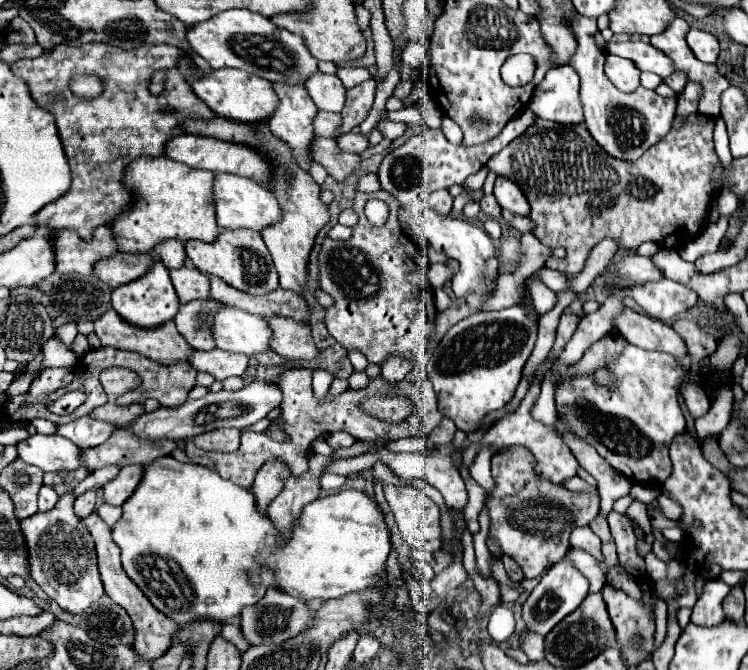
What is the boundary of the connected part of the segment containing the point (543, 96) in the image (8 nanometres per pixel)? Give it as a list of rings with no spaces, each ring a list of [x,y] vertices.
[[[570,64],[552,68],[536,86],[528,108],[538,118],[556,124],[582,124],[584,115],[578,90],[580,78]]]

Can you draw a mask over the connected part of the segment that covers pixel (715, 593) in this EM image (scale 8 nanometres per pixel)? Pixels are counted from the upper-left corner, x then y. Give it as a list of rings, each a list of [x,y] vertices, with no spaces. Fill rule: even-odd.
[[[708,580],[692,610],[692,622],[698,626],[716,626],[724,620],[722,600],[732,588],[722,580]]]

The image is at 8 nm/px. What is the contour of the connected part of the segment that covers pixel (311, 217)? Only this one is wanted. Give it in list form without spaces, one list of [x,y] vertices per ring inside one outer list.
[[[216,116],[212,122],[204,122],[204,120],[188,120],[186,122],[186,130],[188,134],[202,134],[202,136],[214,136],[220,140],[228,140],[228,142],[240,142],[246,144],[250,148],[260,150],[274,166],[274,178],[270,184],[270,190],[274,192],[274,196],[278,198],[280,206],[282,206],[282,222],[278,222],[276,226],[270,226],[262,232],[262,238],[274,258],[276,270],[280,274],[280,286],[284,290],[292,290],[296,294],[304,294],[304,284],[308,280],[308,258],[310,258],[310,250],[314,246],[314,238],[316,234],[328,224],[330,220],[330,210],[328,206],[320,200],[320,186],[312,180],[312,176],[308,172],[304,172],[296,162],[294,156],[290,152],[290,148],[280,142],[278,138],[272,136],[272,132],[268,130],[266,122],[258,122],[258,124],[240,124],[240,122],[232,122],[226,118]]]

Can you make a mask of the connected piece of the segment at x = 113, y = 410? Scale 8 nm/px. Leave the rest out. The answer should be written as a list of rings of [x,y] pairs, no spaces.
[[[114,402],[104,404],[102,408],[96,408],[90,418],[94,420],[104,420],[112,426],[128,426],[132,420],[136,420],[138,416],[144,414],[144,408],[140,404],[132,404],[132,406],[116,406]]]

